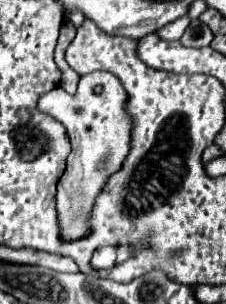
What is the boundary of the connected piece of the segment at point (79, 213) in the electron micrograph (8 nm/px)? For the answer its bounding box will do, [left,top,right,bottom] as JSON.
[38,72,130,240]

